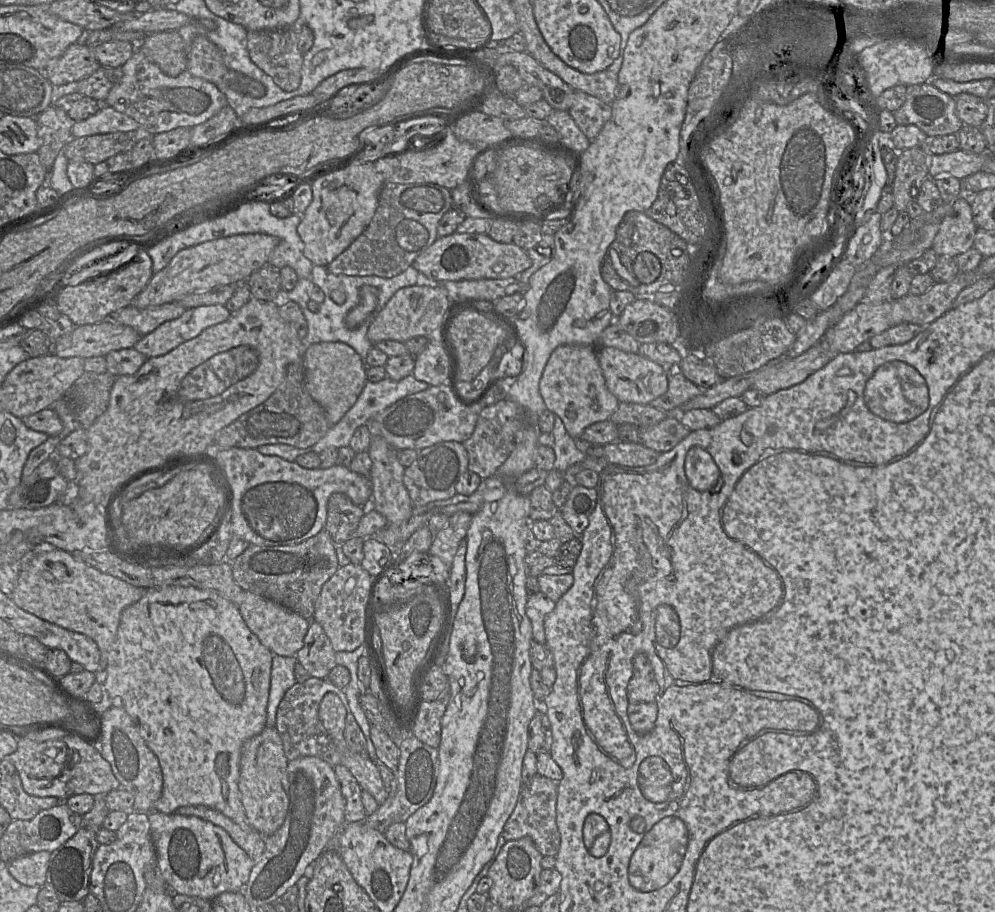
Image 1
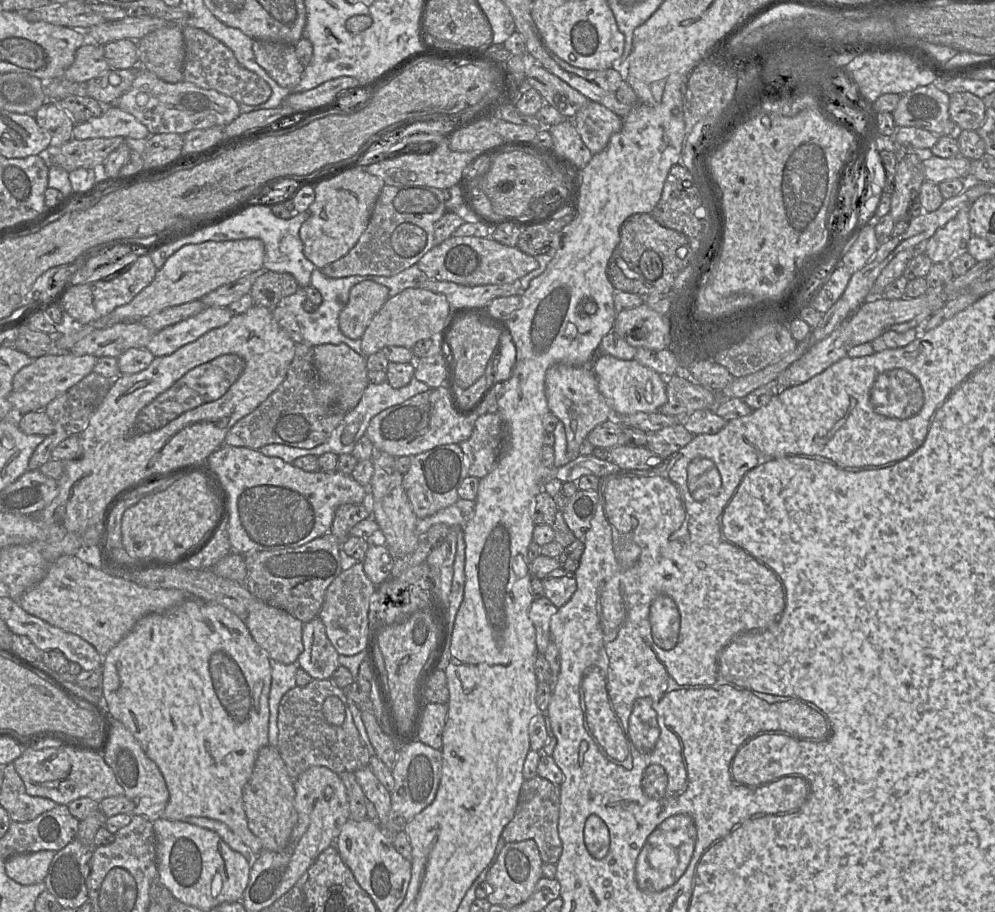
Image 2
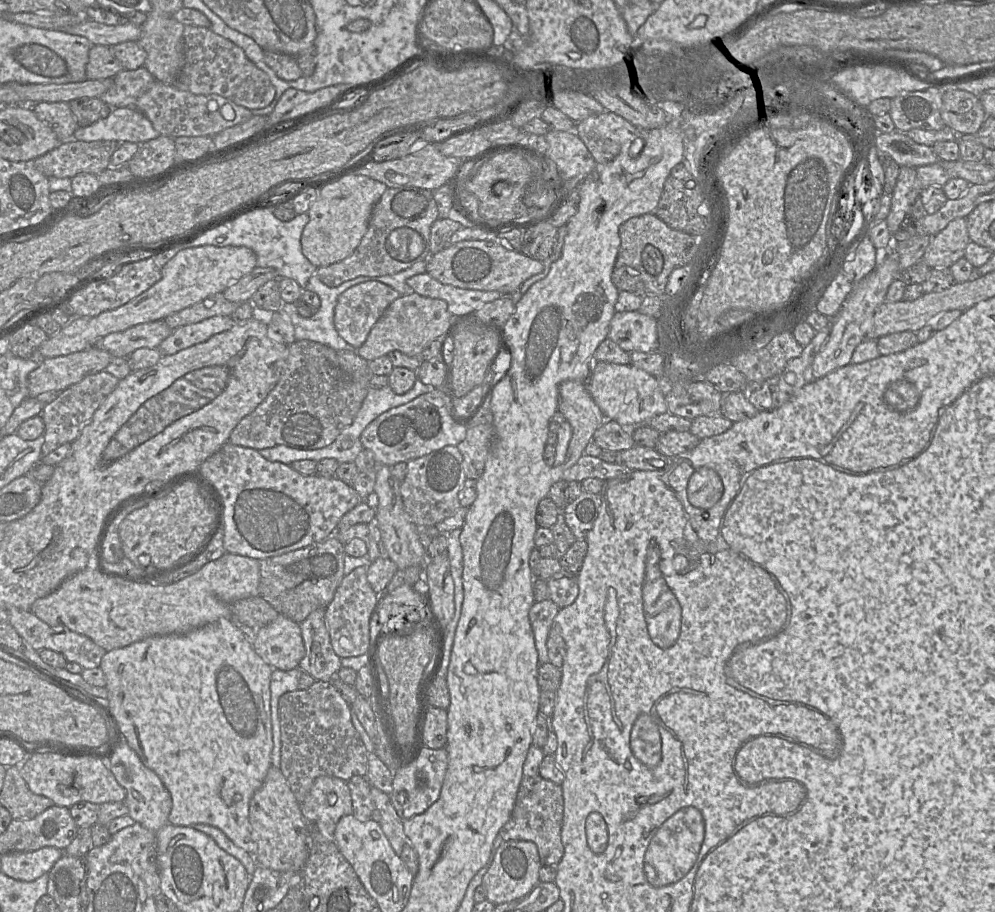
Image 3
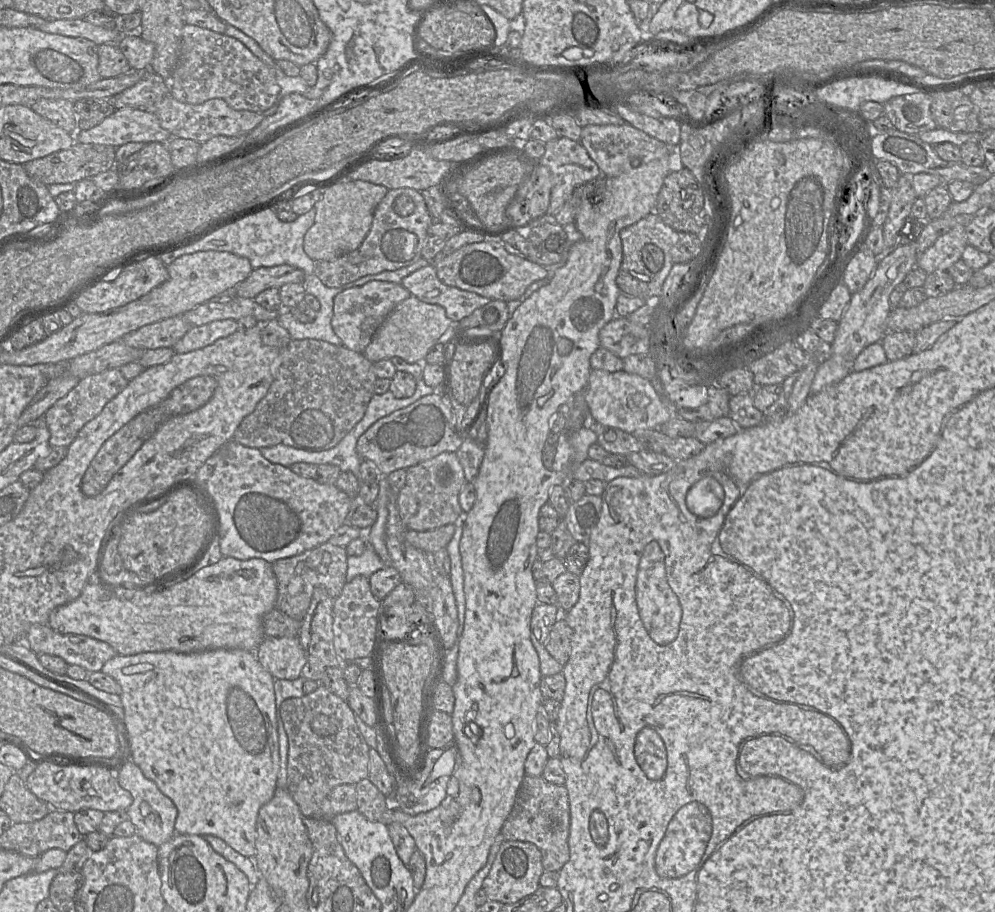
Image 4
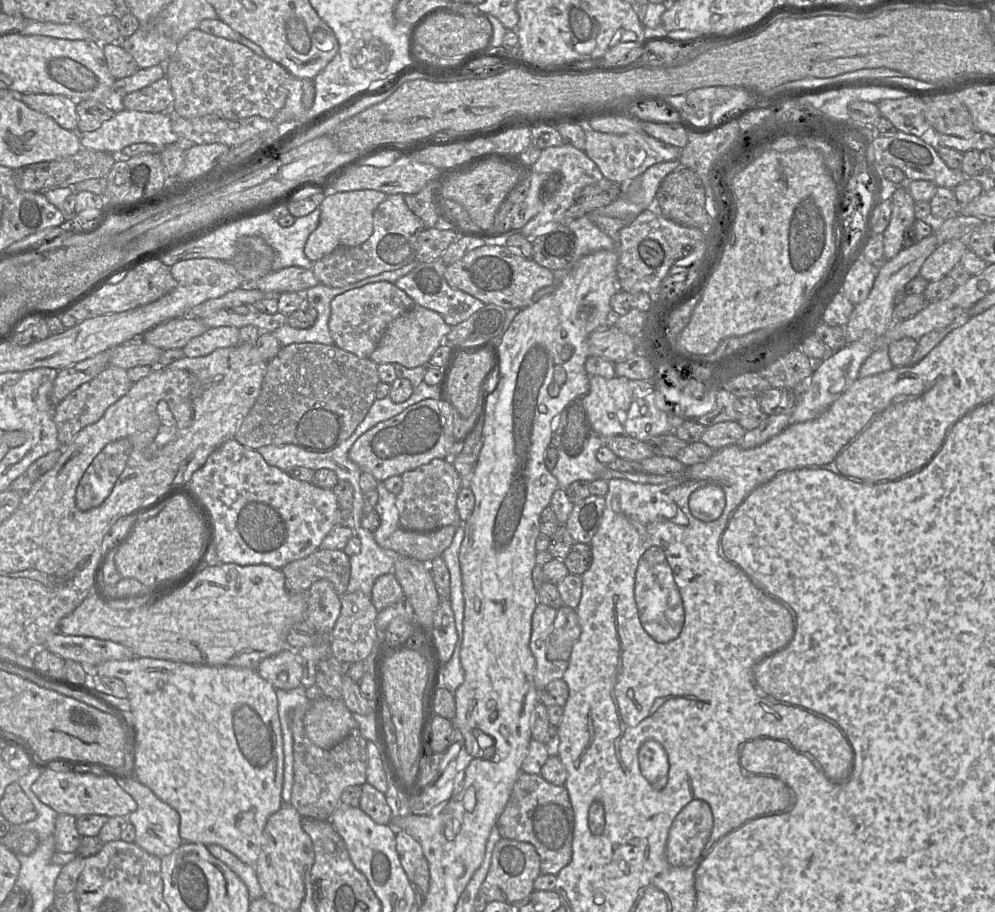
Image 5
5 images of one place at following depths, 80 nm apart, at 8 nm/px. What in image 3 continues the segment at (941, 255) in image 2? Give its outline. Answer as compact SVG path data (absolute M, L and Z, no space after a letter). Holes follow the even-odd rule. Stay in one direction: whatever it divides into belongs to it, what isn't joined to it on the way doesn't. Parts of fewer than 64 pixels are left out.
M956 218L932 238L922 260L929 268L950 268L964 257L969 242L966 218Z

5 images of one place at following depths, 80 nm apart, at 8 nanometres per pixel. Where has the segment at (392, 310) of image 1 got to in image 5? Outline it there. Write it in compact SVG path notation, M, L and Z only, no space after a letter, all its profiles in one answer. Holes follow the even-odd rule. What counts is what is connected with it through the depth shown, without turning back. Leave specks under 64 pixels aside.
M415 304L411 310L396 318L388 326L369 359L378 365L398 363L406 368L426 366L435 350L443 344L444 337L451 328L439 313Z

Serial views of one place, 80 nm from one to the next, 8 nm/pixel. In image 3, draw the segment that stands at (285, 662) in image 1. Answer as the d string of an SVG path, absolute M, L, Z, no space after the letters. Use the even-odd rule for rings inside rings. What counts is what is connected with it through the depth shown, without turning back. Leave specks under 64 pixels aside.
M299 667L292 670L283 671L273 669L271 675L271 721L273 735L273 750L271 754L271 763L273 766L281 765L281 726L279 718L279 700L280 697L287 693L299 689L299 677L301 670Z

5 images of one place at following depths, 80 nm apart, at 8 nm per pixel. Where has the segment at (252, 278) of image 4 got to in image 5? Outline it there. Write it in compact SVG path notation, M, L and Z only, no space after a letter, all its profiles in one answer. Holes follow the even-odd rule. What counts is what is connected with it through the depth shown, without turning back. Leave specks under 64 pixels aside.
M291 266L269 272L254 283L254 288L265 293L281 294L305 291L318 283L312 269Z

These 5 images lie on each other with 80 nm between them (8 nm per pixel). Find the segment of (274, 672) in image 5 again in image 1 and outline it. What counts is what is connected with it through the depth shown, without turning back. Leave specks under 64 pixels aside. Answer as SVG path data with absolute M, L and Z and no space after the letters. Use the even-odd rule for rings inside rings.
M245 590L237 598L237 606L249 629L273 654L295 656L303 647L309 620L270 599Z

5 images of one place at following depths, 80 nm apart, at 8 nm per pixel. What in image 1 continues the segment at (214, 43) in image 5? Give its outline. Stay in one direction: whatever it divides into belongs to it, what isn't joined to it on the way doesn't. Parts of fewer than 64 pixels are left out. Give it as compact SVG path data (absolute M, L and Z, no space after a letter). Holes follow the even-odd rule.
M197 36L187 52L187 70L196 77L222 89L233 89L241 94L261 98L265 86L240 72L228 68L221 50L204 36Z

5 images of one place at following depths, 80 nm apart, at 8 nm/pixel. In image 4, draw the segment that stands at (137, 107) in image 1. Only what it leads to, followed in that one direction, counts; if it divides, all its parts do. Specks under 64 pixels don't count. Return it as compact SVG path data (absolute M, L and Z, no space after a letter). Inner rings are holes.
M168 93L161 102L154 107L154 113L162 128L172 137L195 140L204 143L209 139L224 136L246 136L264 119L261 113L248 110L235 110L221 98L213 98L202 104L188 104L175 99Z

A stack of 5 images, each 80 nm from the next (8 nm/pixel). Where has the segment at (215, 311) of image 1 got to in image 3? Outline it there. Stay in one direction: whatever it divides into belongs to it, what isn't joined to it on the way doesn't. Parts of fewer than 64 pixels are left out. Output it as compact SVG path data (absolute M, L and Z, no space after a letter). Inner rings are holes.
M217 315L194 324L180 326L161 342L158 349L162 355L172 355L202 343L215 334L230 330L234 325L231 316Z

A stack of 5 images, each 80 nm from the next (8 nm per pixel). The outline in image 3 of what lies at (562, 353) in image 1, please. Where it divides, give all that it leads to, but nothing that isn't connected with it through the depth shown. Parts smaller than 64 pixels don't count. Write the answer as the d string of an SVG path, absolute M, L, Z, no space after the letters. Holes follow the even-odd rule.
M567 380L559 385L558 411L572 427L572 437L564 464L564 473L571 468L592 440L594 432L606 420L586 388L586 384L577 380Z

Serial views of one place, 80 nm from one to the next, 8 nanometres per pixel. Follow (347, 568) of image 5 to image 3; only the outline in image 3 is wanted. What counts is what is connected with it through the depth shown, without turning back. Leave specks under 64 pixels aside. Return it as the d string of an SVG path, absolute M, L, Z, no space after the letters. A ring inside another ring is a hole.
M334 535L311 545L260 561L259 595L279 614L302 623L313 611L326 608L344 578L344 544Z

